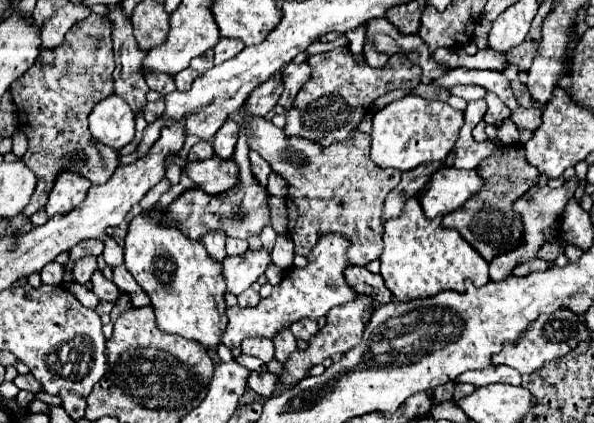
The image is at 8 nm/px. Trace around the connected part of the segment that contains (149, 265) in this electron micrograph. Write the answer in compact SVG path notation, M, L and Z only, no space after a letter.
M161 213L151 219L137 215L131 221L125 237L125 267L149 295L161 331L179 333L199 341L207 351L215 351L221 345L227 323L221 263L207 255L201 241L191 241L181 231L159 225L159 219Z

